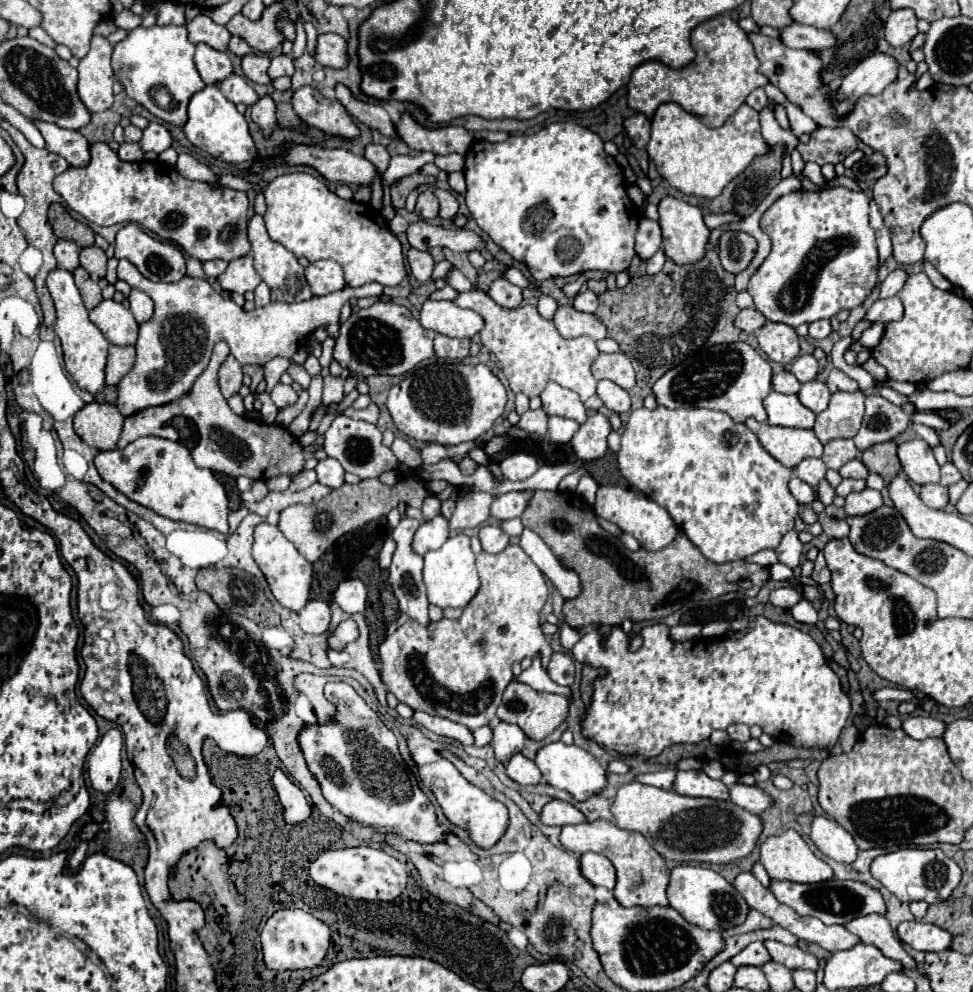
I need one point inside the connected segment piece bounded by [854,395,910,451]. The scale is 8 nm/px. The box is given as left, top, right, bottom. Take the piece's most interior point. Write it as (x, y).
(883, 421)

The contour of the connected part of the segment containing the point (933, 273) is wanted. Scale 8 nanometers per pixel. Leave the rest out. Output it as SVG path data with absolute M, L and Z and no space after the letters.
M924 261L924 273L928 275L928 279L932 281L932 285L934 285L934 287L944 289L944 291L952 289L952 283L948 283L948 279L946 279L946 277L942 277L942 275L932 267L932 263L930 263L930 261Z

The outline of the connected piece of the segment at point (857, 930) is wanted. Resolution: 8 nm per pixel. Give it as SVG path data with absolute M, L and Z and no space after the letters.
M868 915L868 917L858 917L846 925L846 929L854 935L860 937L862 943L870 943L878 947L886 957L900 961L904 969L916 969L916 961L904 951L902 943L896 939L892 927L888 925L886 917L882 915Z

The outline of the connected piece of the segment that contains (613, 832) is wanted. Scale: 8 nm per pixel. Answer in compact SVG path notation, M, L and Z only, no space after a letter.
M598 819L592 823L580 823L580 825L564 825L560 833L560 843L566 851L572 853L602 853L606 855L612 865L616 867L618 873L618 883L614 887L614 897L618 899L620 905L632 907L632 905L642 905L642 907L652 907L652 905L668 905L666 899L666 887L668 887L668 865L660 857L660 853L646 841L642 833L636 831L624 831L618 829L614 823Z

